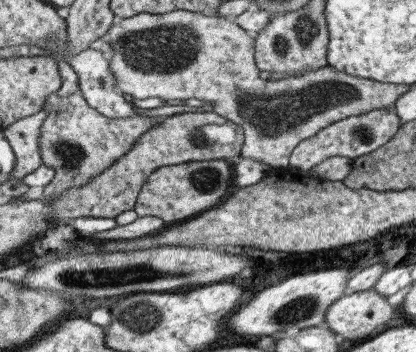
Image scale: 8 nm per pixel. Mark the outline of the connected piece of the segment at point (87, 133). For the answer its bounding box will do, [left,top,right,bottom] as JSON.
[39,90,161,203]

